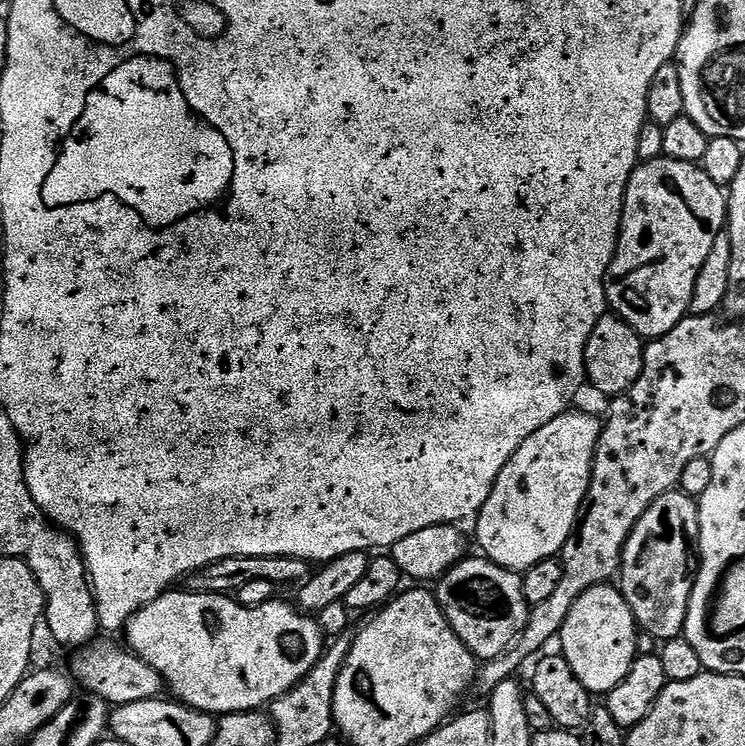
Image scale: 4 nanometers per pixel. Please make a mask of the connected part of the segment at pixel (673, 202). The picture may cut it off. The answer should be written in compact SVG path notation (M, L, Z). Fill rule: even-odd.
M667 158L643 161L632 172L624 191L624 205L620 210L620 235L616 238L616 253L612 256L612 265L608 267L608 274L604 282L604 296L608 300L608 308L621 320L627 322L642 338L664 336L670 330L674 330L674 326L678 326L678 322L689 315L692 306L692 295L694 294L694 282L702 270L706 254L709 253L709 250L716 244L718 239L716 224L723 225L727 219L728 201L725 189L718 187L714 182L710 182L710 178L704 173L704 169L699 164L678 162Z

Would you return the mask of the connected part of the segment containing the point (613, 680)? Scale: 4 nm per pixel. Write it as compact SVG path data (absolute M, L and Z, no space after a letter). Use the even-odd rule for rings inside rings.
M611 583L599 584L570 606L570 614L566 614L566 622L558 637L559 651L588 692L607 694L626 678L626 674L630 674L630 666L637 658L637 631L634 614L619 587Z

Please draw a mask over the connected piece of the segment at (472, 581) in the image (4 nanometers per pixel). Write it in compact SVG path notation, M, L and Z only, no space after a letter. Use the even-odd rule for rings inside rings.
M465 558L455 564L446 575L440 577L434 591L436 601L440 603L440 609L444 611L444 617L450 622L454 634L458 634L458 638L471 650L477 661L487 662L498 658L515 644L528 621L530 606L524 597L524 581L517 573L493 564L487 558L479 559Z

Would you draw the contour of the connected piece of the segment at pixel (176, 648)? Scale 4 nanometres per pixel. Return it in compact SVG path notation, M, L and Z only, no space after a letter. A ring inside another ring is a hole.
M169 590L150 606L138 610L138 614L128 619L126 635L127 647L142 658L142 662L158 670L167 691L185 708L195 708L197 712L207 712L216 718L263 709L295 688L326 651L326 637L319 623L299 607L292 605L291 608L280 600L272 600L257 608L243 608L231 595L176 591L180 590Z

